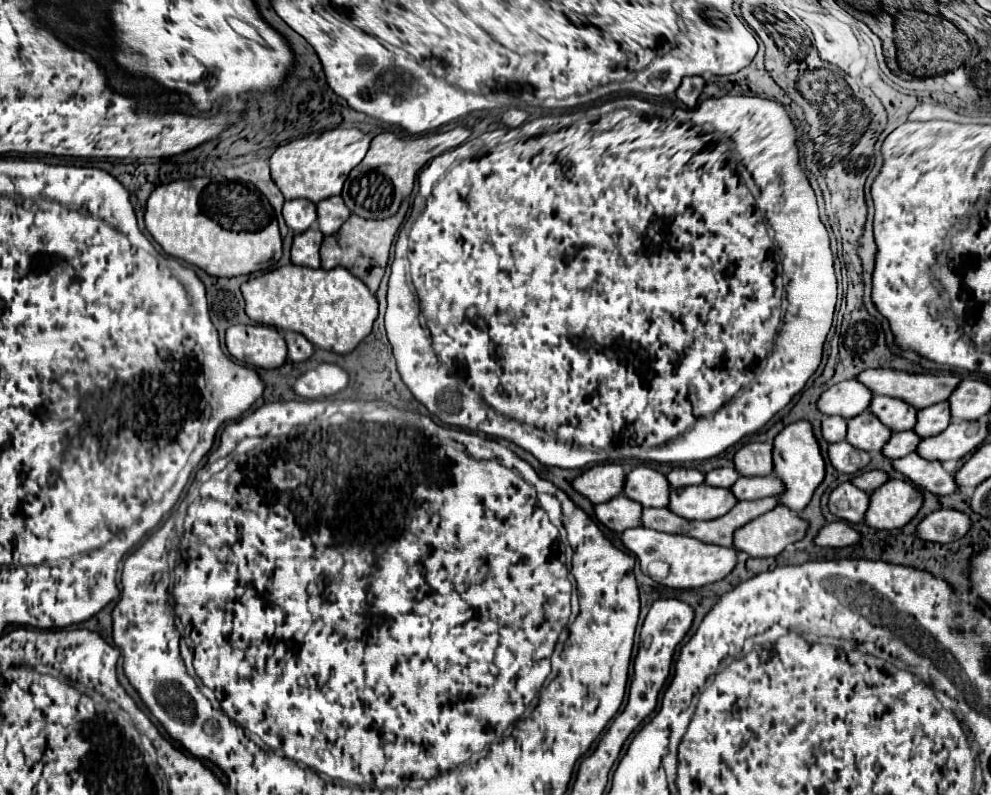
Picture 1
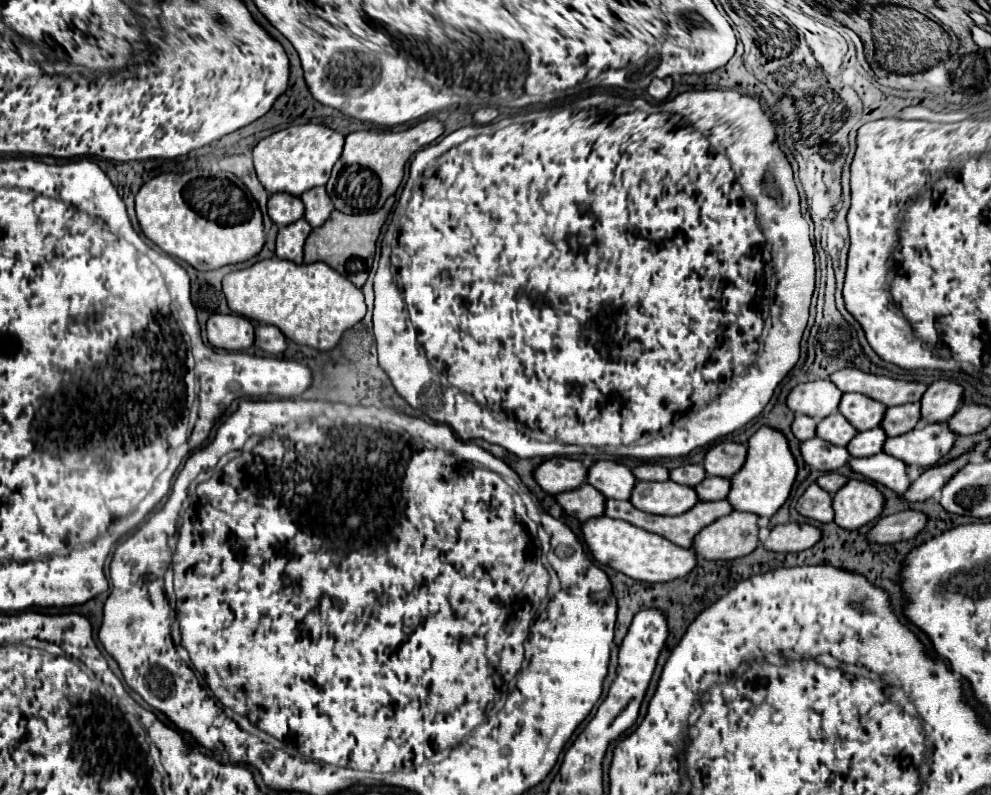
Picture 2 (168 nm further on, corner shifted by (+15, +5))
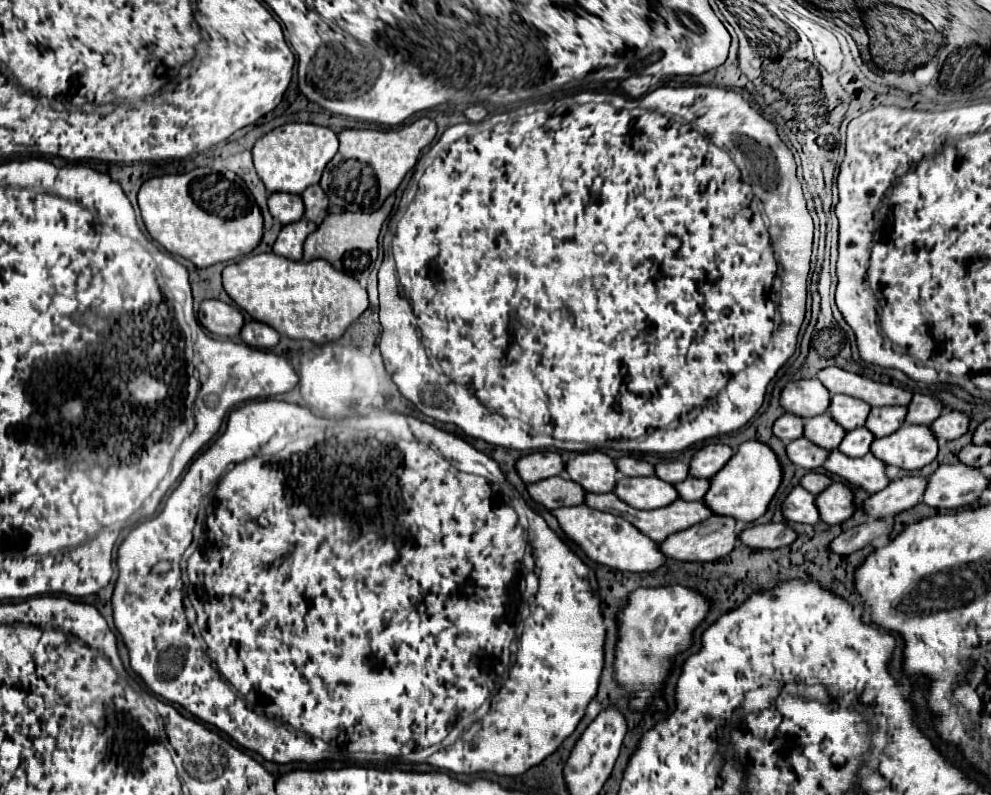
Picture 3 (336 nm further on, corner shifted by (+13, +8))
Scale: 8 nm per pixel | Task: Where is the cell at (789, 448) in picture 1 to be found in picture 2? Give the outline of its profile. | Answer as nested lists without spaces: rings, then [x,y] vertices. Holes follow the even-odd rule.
[[[762,426],[748,440],[748,458],[744,468],[732,476],[732,490],[728,494],[728,502],[734,506],[734,510],[770,518],[788,500],[796,474],[798,474],[798,464],[790,450],[788,438],[776,428]]]

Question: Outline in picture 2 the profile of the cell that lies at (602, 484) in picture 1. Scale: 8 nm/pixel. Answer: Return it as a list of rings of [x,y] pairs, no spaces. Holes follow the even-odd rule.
[[[560,456],[542,462],[534,472],[536,482],[550,494],[576,490],[586,482],[586,476],[588,468],[580,460]]]

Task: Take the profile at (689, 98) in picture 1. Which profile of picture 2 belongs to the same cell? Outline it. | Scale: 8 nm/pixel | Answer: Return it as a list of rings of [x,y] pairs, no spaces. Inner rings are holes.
[[[654,78],[652,84],[648,86],[648,92],[650,92],[652,98],[656,98],[656,100],[662,102],[672,92],[672,86],[674,86],[674,80],[672,78]]]

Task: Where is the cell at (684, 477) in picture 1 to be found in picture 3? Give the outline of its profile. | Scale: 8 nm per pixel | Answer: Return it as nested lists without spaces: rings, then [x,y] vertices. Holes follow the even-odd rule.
[[[632,455],[620,457],[620,459],[616,461],[616,465],[618,465],[618,471],[620,471],[622,475],[628,475],[628,477],[638,477],[638,475],[648,477],[648,475],[654,475],[654,467],[652,467],[650,463],[642,461],[642,459],[636,459],[636,457],[632,457]]]

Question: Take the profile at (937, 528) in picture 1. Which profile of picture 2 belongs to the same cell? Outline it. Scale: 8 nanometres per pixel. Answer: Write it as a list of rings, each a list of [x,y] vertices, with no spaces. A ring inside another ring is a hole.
[[[904,510],[892,516],[882,516],[878,524],[870,530],[868,538],[878,544],[910,540],[926,528],[926,522],[928,522],[928,516],[918,510]]]

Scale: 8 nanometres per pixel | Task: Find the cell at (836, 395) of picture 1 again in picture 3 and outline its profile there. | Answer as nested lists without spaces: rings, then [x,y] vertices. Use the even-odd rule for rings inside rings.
[[[800,379],[786,383],[780,393],[780,405],[802,419],[822,415],[828,411],[830,393],[828,389],[816,379]]]

